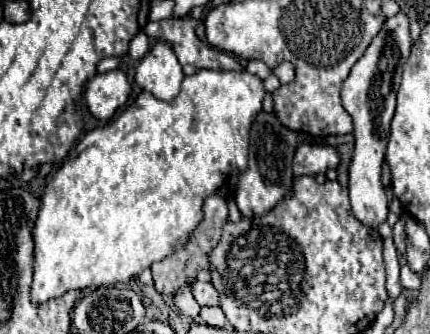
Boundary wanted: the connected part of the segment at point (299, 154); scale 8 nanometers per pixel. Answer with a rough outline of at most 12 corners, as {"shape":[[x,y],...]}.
{"shape":[[300,144],[296,176],[316,176],[340,166],[338,148]]}

